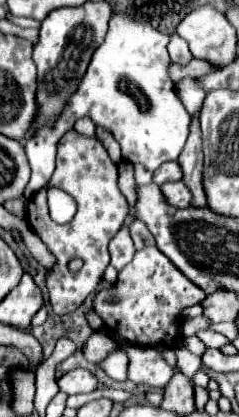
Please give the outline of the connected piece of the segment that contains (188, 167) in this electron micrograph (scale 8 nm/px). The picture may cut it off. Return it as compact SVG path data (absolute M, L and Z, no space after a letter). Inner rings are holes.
M193 119L191 121L191 135L185 143L185 149L181 151L179 159L177 159L181 171L183 171L183 183L189 187L193 199L191 205L193 207L207 207L205 201L205 191L201 185L201 173L203 173L203 151L201 151L201 129L199 129L199 121Z

